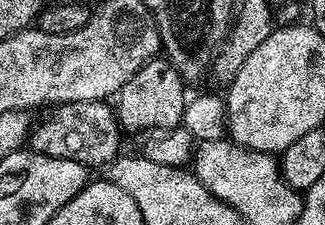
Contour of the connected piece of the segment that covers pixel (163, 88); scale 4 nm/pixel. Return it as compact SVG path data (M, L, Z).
M158 55L148 61L115 95L115 112L122 130L148 134L150 131L168 131L181 125L181 116L187 100L186 82L182 81L179 71L164 56Z

